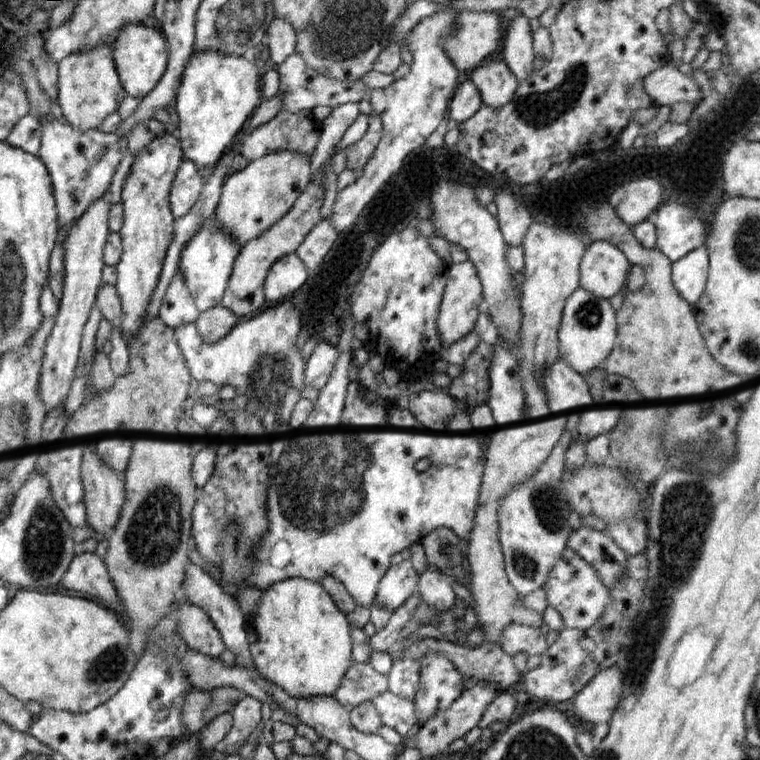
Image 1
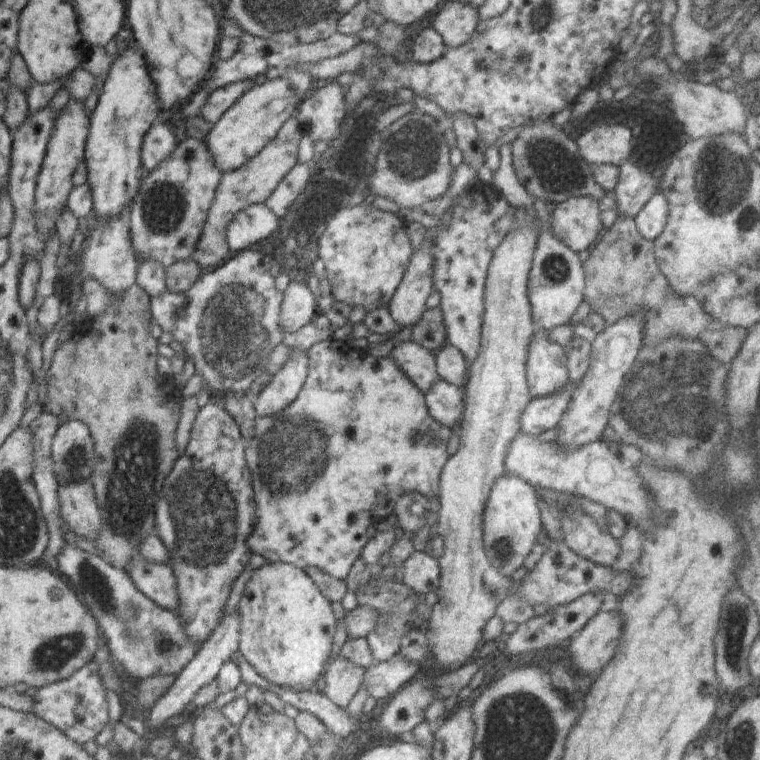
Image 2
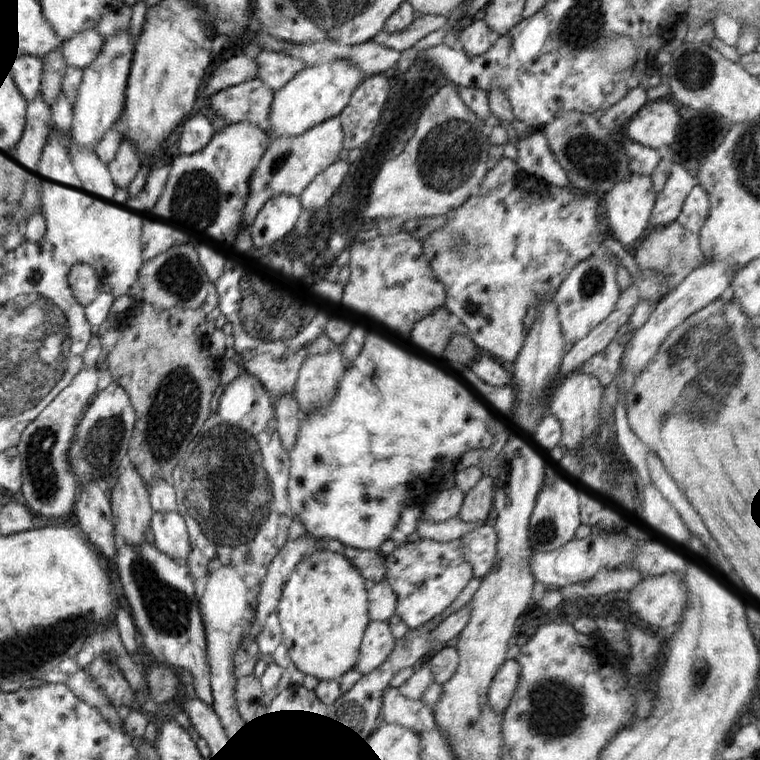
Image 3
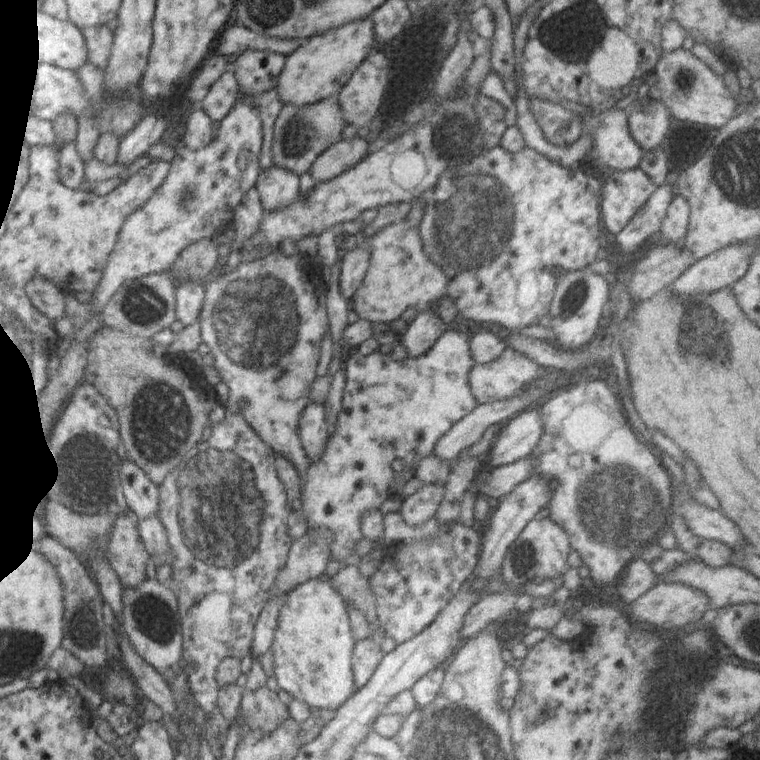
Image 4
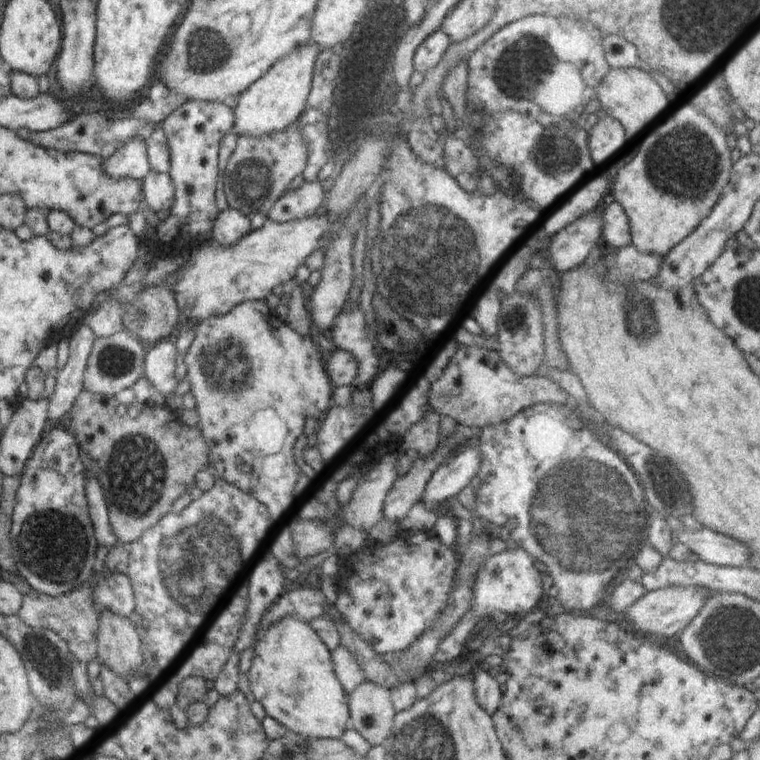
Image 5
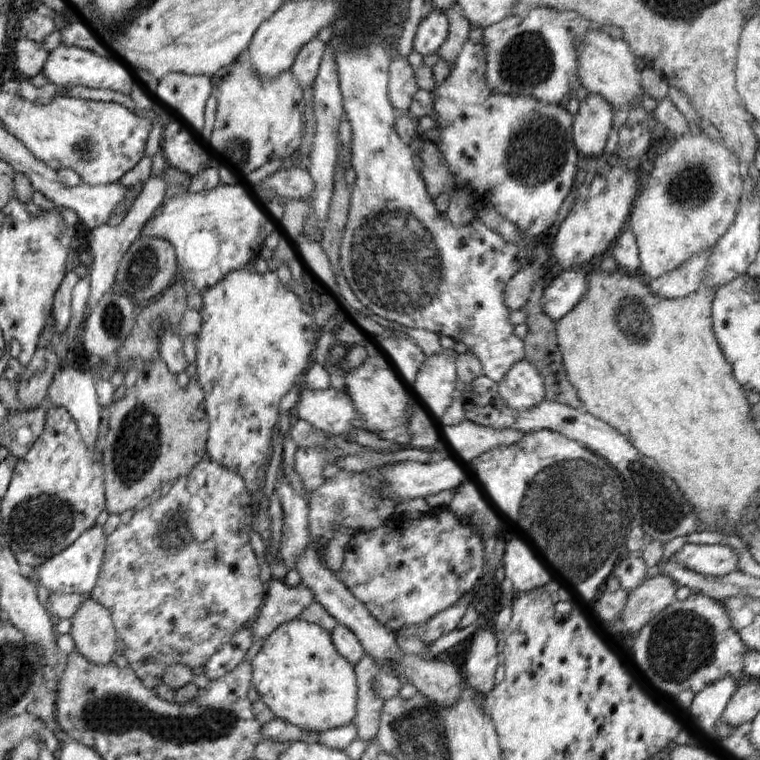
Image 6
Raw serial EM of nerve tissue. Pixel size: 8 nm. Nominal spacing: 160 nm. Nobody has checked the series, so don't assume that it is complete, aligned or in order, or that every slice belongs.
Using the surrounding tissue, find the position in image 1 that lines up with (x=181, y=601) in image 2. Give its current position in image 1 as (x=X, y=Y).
(x=201, y=629)

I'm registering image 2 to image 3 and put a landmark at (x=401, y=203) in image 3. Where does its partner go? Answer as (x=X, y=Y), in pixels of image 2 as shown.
(x=365, y=196)

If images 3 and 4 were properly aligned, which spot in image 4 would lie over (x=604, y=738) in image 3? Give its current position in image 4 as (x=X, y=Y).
(x=590, y=743)

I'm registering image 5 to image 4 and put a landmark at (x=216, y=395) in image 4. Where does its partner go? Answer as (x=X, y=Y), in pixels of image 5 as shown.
(x=198, y=445)

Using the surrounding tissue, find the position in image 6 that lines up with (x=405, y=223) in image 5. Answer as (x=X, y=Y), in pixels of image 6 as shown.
(x=381, y=218)

